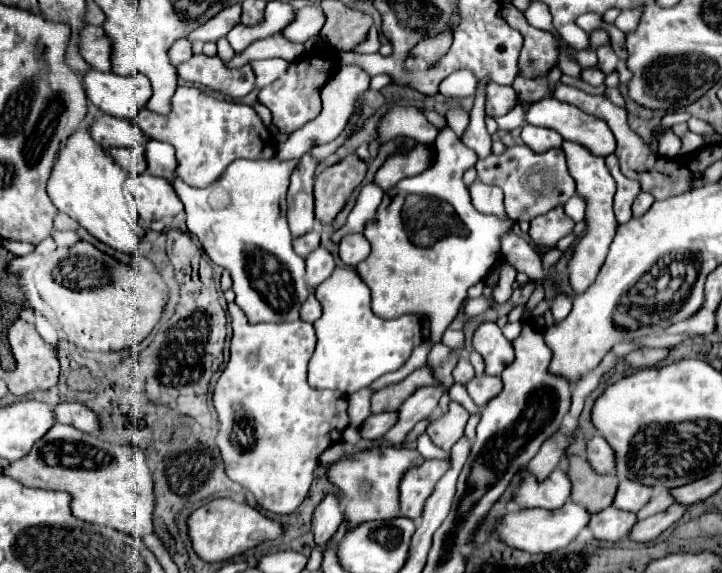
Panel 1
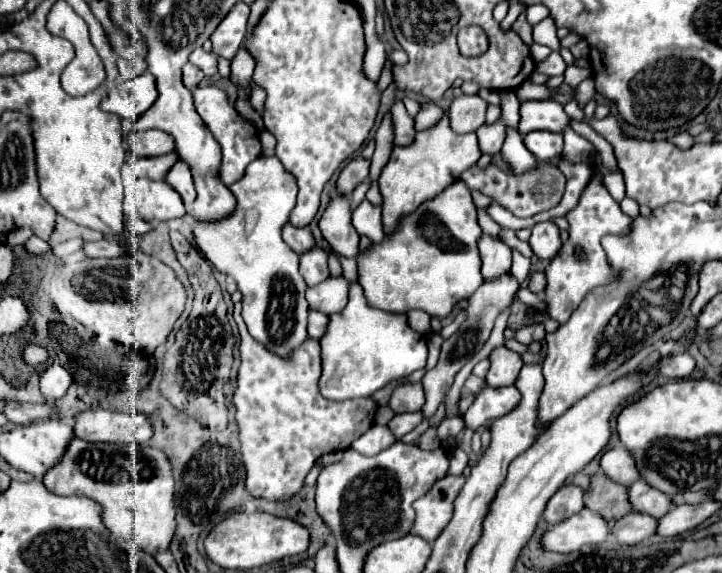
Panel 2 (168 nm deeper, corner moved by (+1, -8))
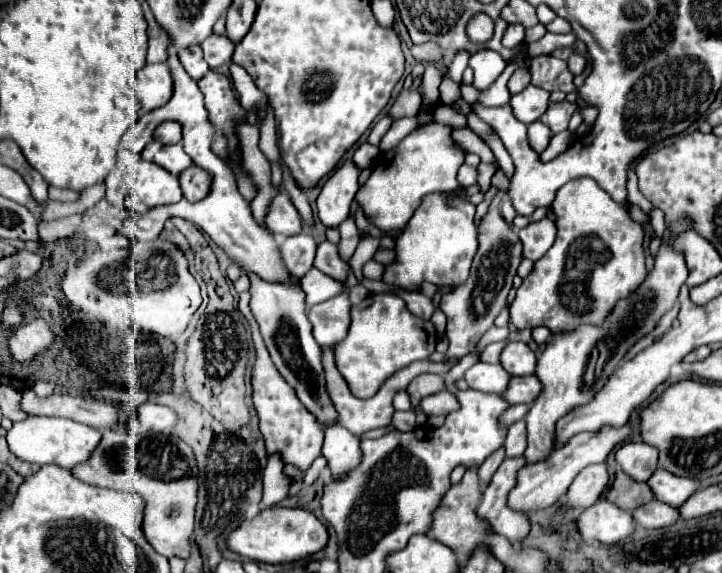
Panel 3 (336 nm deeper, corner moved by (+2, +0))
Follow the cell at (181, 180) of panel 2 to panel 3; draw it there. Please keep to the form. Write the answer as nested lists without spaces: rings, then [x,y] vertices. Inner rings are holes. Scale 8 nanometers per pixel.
[[[190,166],[190,170],[180,174],[180,186],[182,186],[184,198],[188,202],[200,202],[210,192],[212,178],[206,170],[202,170],[198,166]]]

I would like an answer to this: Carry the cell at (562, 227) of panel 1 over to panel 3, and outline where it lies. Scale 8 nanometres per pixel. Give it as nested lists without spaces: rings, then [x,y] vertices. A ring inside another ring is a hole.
[[[544,218],[540,222],[530,222],[526,228],[520,230],[520,240],[524,244],[524,258],[540,260],[554,244],[554,238],[556,226],[552,220]]]

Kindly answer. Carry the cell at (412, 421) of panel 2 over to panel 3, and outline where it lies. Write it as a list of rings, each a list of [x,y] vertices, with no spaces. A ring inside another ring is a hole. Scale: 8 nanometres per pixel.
[[[442,390],[422,400],[422,410],[426,412],[426,416],[446,416],[458,408],[460,408],[458,398],[448,390]]]

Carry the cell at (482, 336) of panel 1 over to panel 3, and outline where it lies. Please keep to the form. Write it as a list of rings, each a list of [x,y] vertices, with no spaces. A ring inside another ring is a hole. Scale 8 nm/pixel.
[[[510,342],[500,362],[511,376],[527,376],[536,370],[536,354],[524,342]]]

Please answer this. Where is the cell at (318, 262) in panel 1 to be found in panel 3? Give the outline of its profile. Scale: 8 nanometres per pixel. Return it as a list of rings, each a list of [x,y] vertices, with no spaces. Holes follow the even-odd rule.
[[[296,234],[296,236],[282,238],[280,254],[282,254],[288,270],[294,276],[302,278],[312,268],[314,254],[316,254],[316,242],[310,234]]]

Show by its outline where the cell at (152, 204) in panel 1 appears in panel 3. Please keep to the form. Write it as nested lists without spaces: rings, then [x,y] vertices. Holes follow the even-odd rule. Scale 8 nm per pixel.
[[[140,162],[140,176],[132,192],[146,208],[174,204],[182,200],[178,176],[162,170],[162,166],[156,166],[152,162]]]

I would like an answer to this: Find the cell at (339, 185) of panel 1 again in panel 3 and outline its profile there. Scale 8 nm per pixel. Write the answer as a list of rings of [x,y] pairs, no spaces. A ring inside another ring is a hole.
[[[362,142],[362,144],[354,150],[352,160],[354,160],[360,168],[372,168],[374,160],[378,158],[378,154],[380,154],[380,150],[378,150],[376,146],[372,146],[372,144],[368,144],[368,142]]]

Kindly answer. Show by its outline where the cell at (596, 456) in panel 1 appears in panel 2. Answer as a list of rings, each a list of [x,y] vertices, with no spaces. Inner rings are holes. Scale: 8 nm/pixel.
[[[611,448],[601,456],[601,470],[613,480],[623,486],[629,486],[633,480],[639,478],[639,472],[635,470],[633,456],[623,448]]]

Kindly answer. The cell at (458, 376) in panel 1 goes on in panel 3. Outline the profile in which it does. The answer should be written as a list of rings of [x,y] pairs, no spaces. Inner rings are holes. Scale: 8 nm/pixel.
[[[476,362],[466,370],[464,378],[472,390],[488,394],[504,394],[512,376],[500,364]]]

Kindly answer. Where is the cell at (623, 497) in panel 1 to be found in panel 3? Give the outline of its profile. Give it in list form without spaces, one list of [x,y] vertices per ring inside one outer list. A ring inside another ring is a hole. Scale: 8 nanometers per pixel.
[[[660,468],[648,480],[648,486],[654,490],[656,500],[666,502],[670,506],[682,506],[700,488],[700,482],[694,478],[676,476],[676,474]]]

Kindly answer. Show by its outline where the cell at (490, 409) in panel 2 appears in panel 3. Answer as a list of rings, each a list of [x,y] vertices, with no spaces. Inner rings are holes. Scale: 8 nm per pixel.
[[[516,376],[510,382],[510,390],[502,398],[508,398],[510,404],[532,404],[542,392],[542,382],[532,376]]]

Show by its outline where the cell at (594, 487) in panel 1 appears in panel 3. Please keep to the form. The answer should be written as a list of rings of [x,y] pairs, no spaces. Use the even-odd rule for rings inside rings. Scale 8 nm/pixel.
[[[624,472],[616,474],[616,480],[606,494],[608,502],[614,502],[616,506],[620,506],[624,510],[636,510],[642,504],[650,502],[652,498],[654,498],[654,494],[652,494],[650,486],[646,486],[642,482],[636,482],[634,478],[630,478]]]

